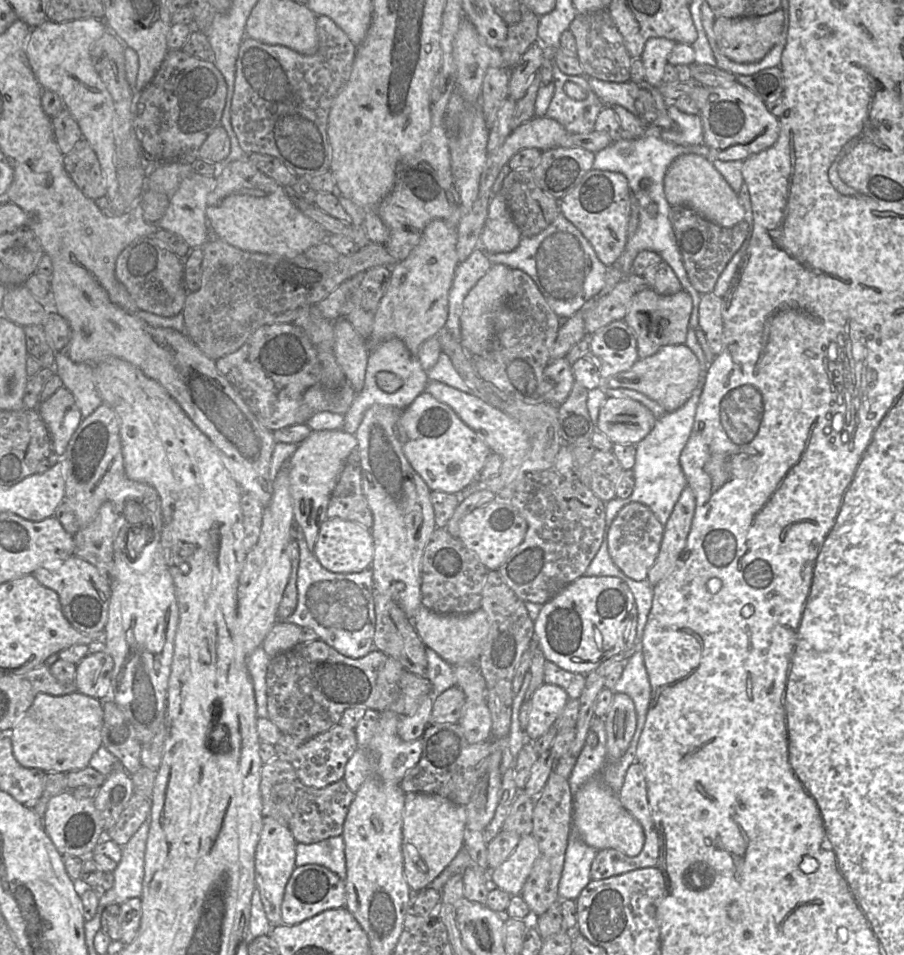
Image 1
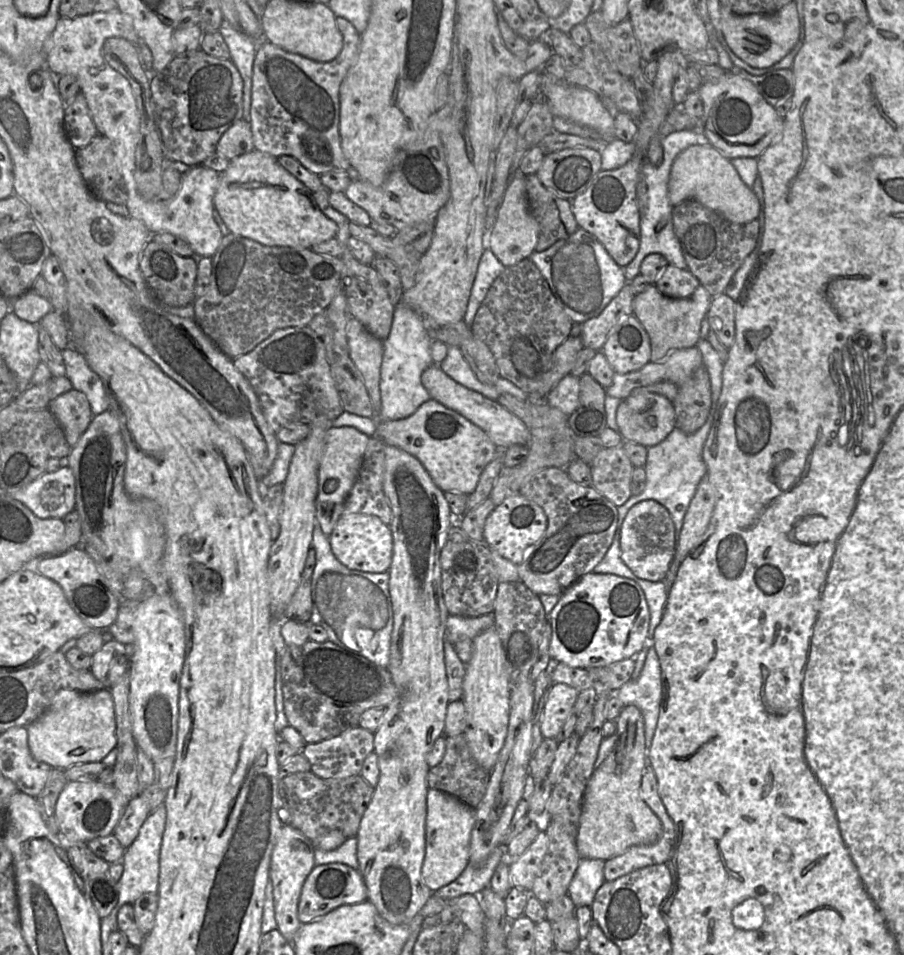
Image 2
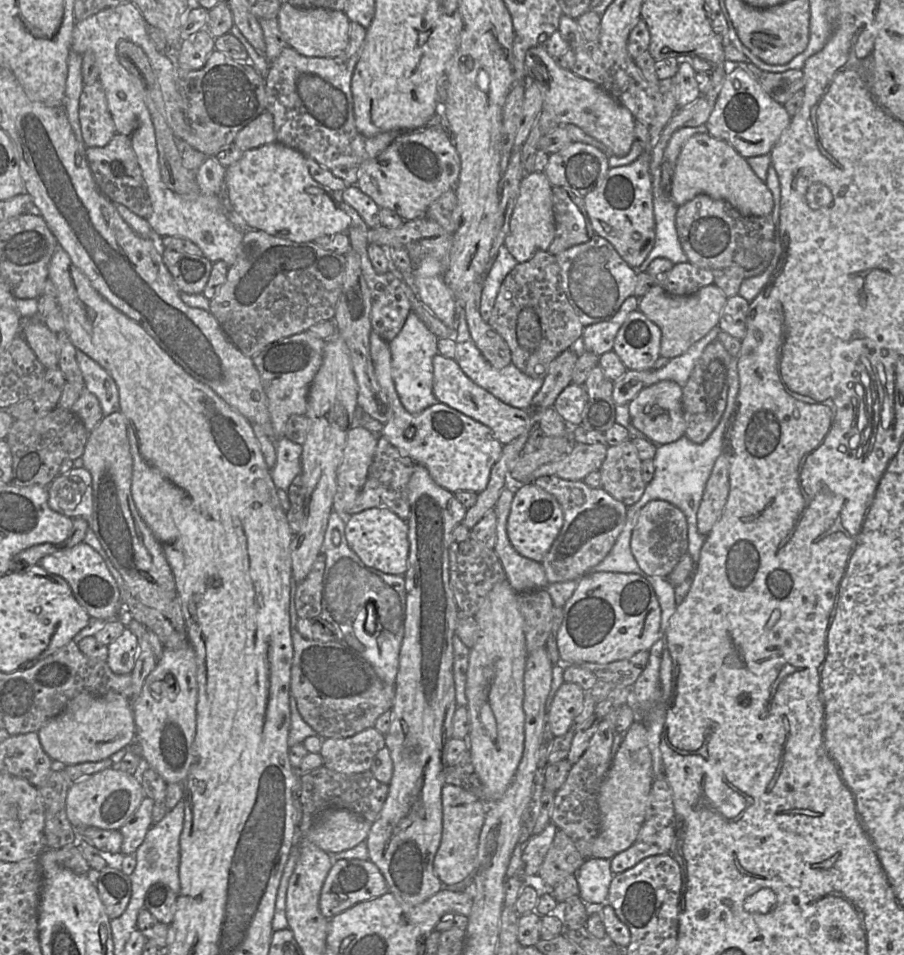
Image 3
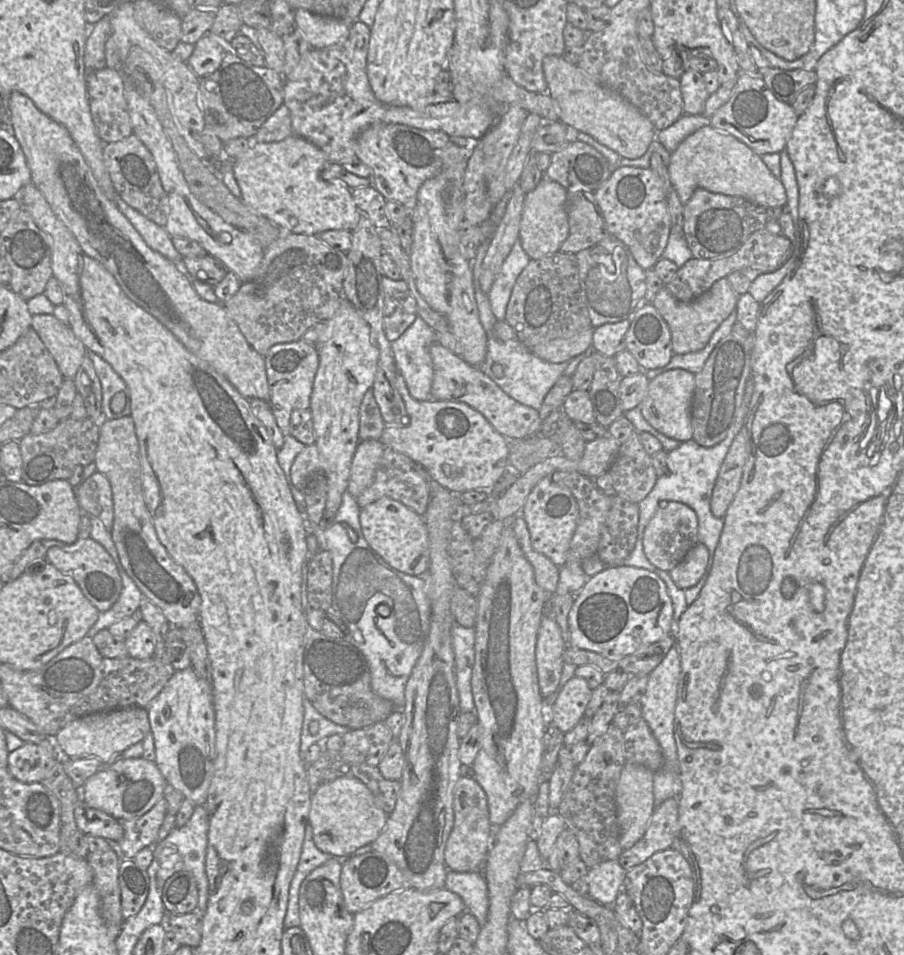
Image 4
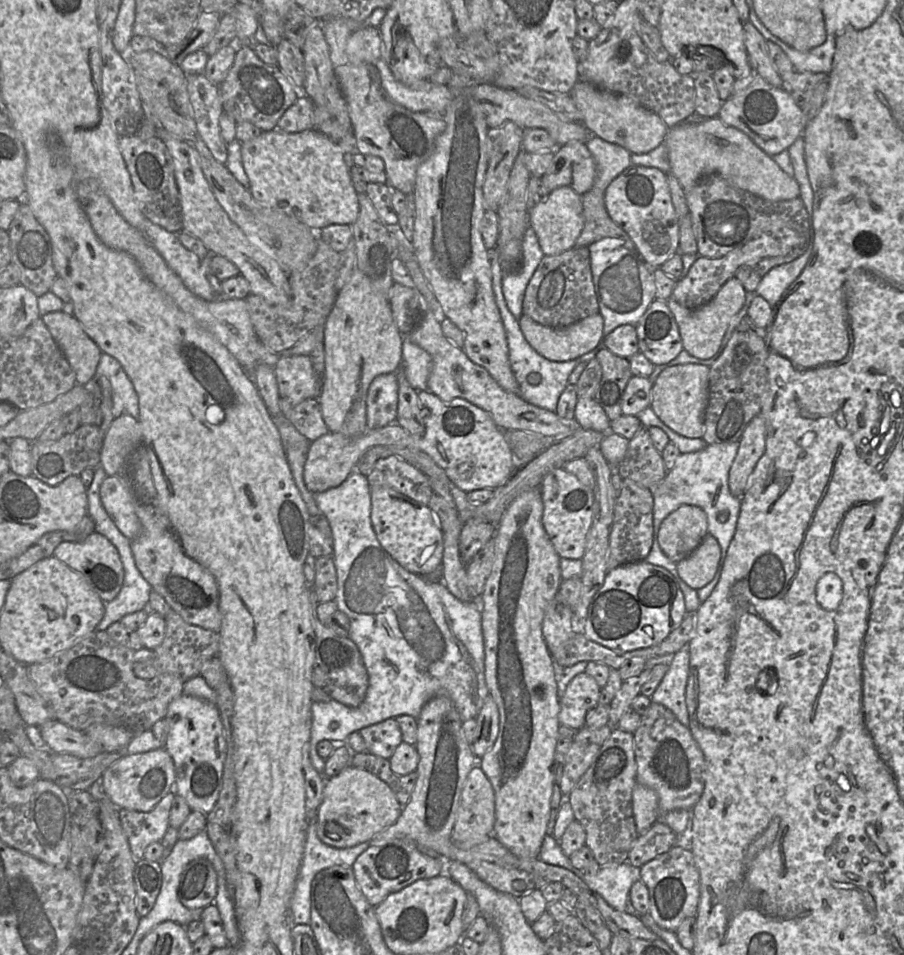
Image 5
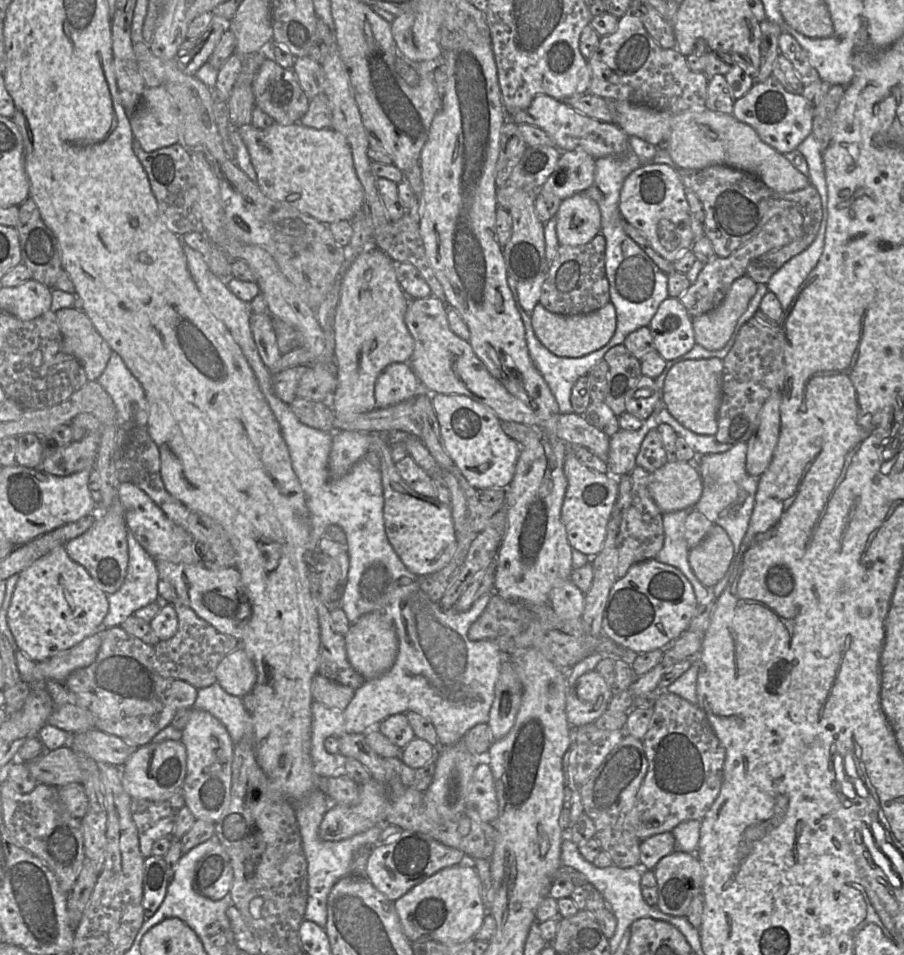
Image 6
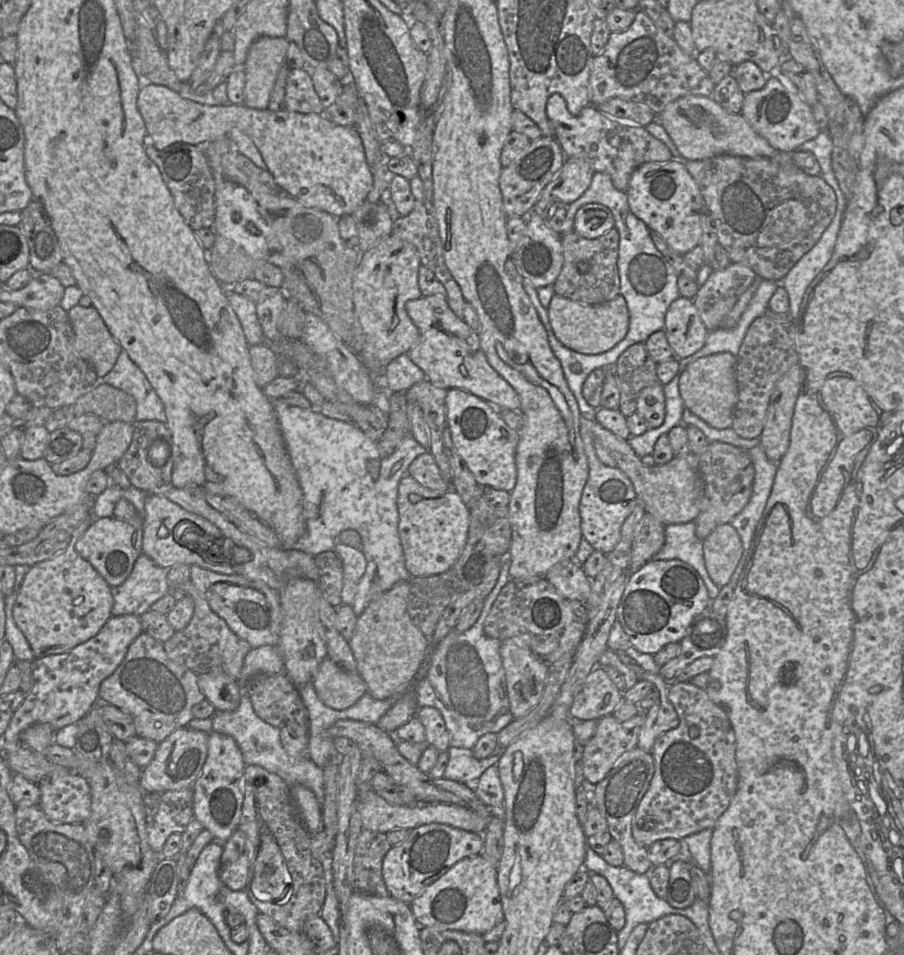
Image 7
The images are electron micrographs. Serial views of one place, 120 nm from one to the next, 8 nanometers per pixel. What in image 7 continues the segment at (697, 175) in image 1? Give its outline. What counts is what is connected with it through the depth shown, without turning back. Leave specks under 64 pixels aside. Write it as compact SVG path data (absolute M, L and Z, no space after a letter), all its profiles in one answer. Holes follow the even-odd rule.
M684 96L673 101L657 116L679 154L688 161L701 161L720 155L775 158L780 151L761 137L741 114L731 114L711 97Z

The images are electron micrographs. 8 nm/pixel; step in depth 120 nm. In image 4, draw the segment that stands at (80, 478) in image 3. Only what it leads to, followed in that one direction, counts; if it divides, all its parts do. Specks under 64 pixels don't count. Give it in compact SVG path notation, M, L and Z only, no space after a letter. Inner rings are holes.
M96 471L75 487L75 494L83 514L98 518L110 530L114 520L114 509L108 479Z

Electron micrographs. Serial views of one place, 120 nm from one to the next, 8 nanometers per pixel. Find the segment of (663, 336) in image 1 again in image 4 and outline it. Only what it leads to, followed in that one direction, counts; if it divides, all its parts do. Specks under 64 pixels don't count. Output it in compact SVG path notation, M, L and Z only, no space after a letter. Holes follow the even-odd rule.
M721 278L694 300L680 301L663 287L651 303L669 325L673 353L686 354L699 351L707 345L714 331L736 308L738 297L727 278Z

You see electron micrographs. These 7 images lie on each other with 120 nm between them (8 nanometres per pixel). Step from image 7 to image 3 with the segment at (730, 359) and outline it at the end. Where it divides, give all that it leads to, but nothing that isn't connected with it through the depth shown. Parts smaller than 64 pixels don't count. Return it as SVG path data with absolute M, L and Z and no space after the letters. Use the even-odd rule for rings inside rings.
M671 380L644 387L627 405L631 422L655 445L674 442L685 435L682 407L683 388Z

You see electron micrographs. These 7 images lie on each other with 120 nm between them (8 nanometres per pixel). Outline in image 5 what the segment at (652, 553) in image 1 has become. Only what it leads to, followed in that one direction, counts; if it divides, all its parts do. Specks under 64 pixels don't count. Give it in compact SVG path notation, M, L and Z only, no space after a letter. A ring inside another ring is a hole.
M682 505L660 524L657 542L673 562L690 555L708 533L706 513L695 505Z

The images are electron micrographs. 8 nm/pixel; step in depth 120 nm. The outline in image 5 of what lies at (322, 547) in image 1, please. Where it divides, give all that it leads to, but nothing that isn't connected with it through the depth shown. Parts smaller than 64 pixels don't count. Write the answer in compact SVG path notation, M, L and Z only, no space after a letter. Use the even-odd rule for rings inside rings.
M387 485L374 486L371 488L371 523L382 547L407 571L427 575L441 568L443 531L429 505L421 504Z

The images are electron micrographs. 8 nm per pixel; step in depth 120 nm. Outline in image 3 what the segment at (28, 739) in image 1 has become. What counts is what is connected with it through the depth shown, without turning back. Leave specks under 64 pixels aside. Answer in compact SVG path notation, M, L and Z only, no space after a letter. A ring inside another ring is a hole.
M81 693L70 699L64 710L37 732L43 750L52 760L65 765L96 762L110 758L136 739L131 702L120 693Z

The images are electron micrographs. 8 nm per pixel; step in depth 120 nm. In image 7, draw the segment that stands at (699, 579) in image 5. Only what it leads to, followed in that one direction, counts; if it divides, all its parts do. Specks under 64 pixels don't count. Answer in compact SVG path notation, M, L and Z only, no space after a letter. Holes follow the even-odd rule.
M729 523L718 525L703 541L707 572L720 588L731 580L743 557L743 545L737 530Z

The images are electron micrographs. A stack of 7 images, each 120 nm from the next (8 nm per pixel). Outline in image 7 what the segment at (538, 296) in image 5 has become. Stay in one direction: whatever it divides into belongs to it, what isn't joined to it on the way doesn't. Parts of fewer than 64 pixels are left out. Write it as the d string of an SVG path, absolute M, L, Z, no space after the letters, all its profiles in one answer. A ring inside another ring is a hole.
M613 228L597 239L586 239L574 231L562 236L564 264L552 285L555 295L586 305L599 305L620 293L617 267L619 233Z

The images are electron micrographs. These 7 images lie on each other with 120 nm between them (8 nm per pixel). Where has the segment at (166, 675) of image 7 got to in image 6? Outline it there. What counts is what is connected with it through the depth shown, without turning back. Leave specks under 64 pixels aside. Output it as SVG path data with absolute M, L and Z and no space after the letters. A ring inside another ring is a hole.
M119 626L100 630L101 646L95 660L70 673L63 684L81 699L81 707L86 707L93 713L95 729L115 735L135 747L147 745L159 731L170 725L178 711L194 707L198 688L180 679L160 676L150 663L154 652L152 645L128 634Z

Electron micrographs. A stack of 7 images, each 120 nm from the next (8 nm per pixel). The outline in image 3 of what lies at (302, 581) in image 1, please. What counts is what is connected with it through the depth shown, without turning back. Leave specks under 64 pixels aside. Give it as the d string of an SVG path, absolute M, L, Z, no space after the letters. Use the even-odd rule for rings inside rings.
M332 511L324 535L320 553L326 557L320 592L321 612L319 617L328 623L334 639L355 649L373 667L377 676L386 684L394 685L399 666L399 652L404 637L406 590L404 575L386 574L365 565L349 547L345 527L351 515Z

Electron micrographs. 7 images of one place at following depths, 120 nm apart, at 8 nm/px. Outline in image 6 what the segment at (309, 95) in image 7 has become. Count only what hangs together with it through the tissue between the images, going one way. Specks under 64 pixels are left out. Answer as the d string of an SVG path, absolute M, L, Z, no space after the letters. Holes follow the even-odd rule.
M267 57L255 74L252 90L256 107L272 117L275 123L299 122L309 108L295 72L284 69Z

